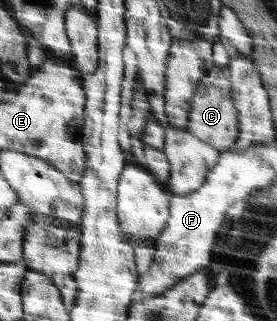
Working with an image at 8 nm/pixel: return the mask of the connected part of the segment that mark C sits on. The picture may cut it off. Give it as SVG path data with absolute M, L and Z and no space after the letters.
M215 66L201 81L191 103L190 118L186 131L199 136L204 143L211 144L221 153L232 149L239 138L239 110L235 107L232 95L231 79L228 79L228 69Z

